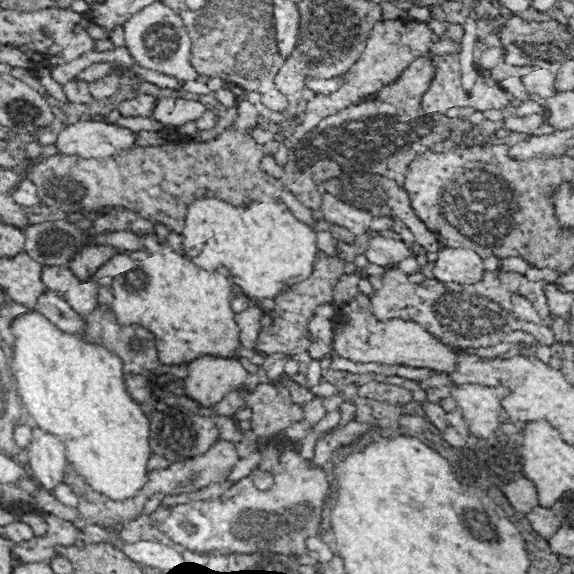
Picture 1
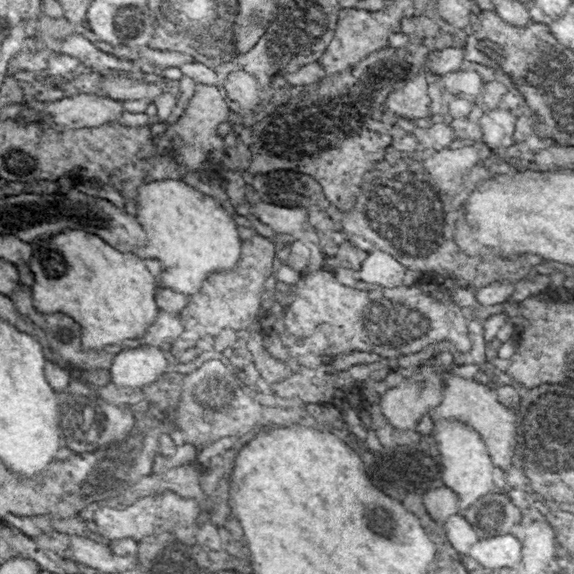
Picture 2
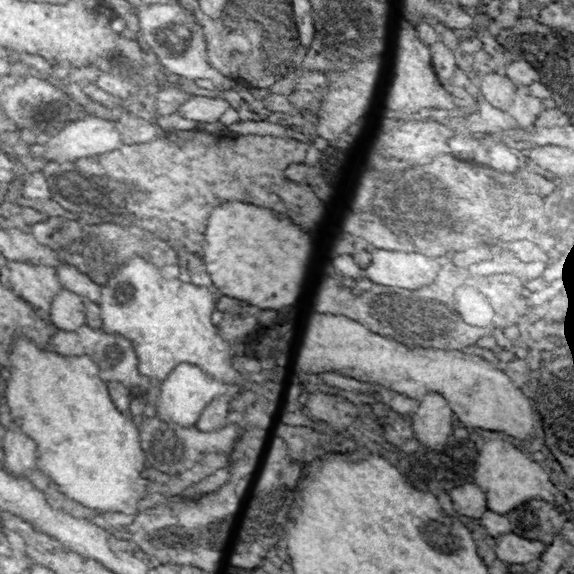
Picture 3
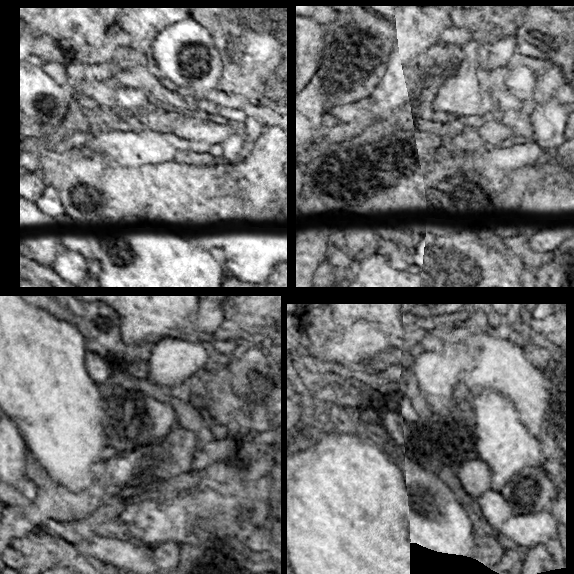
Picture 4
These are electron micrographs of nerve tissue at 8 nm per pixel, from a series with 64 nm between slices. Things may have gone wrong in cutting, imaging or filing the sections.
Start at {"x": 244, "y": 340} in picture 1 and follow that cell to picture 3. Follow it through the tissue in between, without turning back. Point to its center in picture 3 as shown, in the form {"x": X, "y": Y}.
{"x": 241, "y": 318}

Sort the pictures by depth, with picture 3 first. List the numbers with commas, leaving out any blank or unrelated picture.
3, 1, 4, 2

